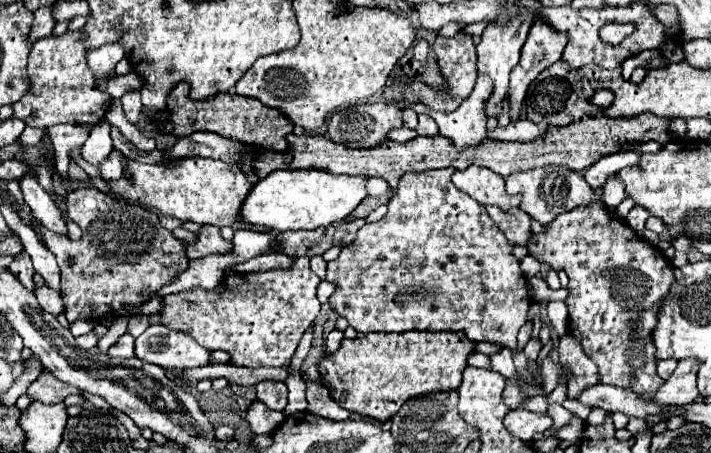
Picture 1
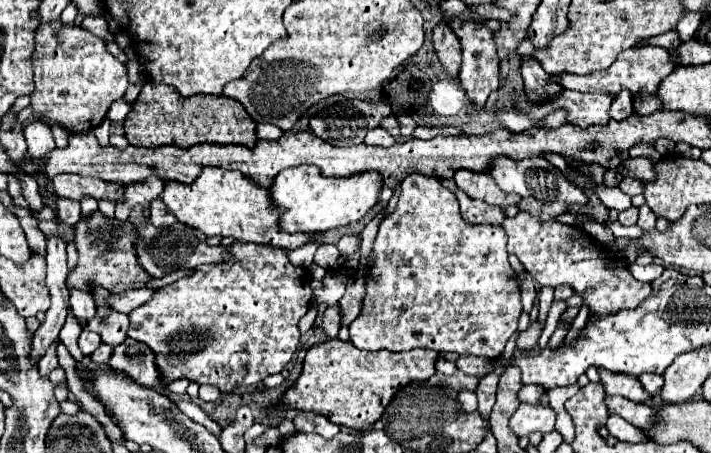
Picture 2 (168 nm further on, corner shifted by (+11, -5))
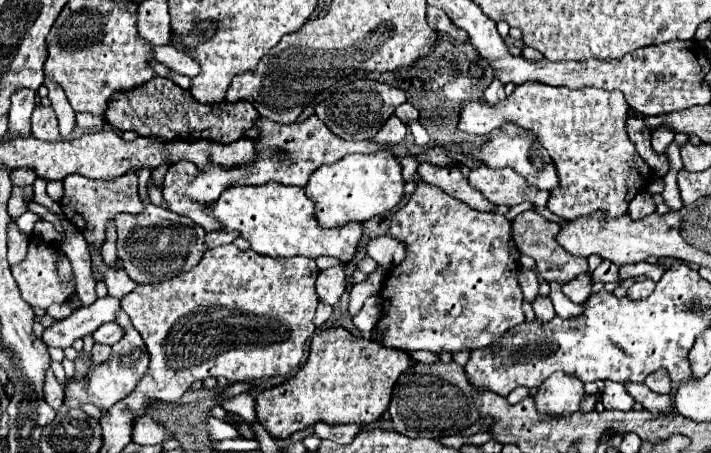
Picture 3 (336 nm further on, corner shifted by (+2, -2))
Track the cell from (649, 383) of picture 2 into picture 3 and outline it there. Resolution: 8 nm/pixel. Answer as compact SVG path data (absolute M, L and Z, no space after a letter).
M657 370L653 374L649 374L645 378L645 384L653 390L653 392L659 392L659 394L669 394L671 392L671 380L669 380L669 374L665 370Z

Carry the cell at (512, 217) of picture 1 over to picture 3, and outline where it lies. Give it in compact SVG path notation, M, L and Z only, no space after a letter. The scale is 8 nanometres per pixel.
M419 164L417 174L429 182L445 190L449 196L465 202L469 208L479 210L479 212L495 212L495 204L485 200L479 190L471 188L465 174L459 168L443 168L435 164Z

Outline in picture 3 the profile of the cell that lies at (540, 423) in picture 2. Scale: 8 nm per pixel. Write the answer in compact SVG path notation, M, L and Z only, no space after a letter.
M557 372L545 380L545 384L539 386L539 392L535 396L535 406L541 414L549 416L569 416L579 410L581 396L585 396L583 382L575 376L565 376L563 372Z

